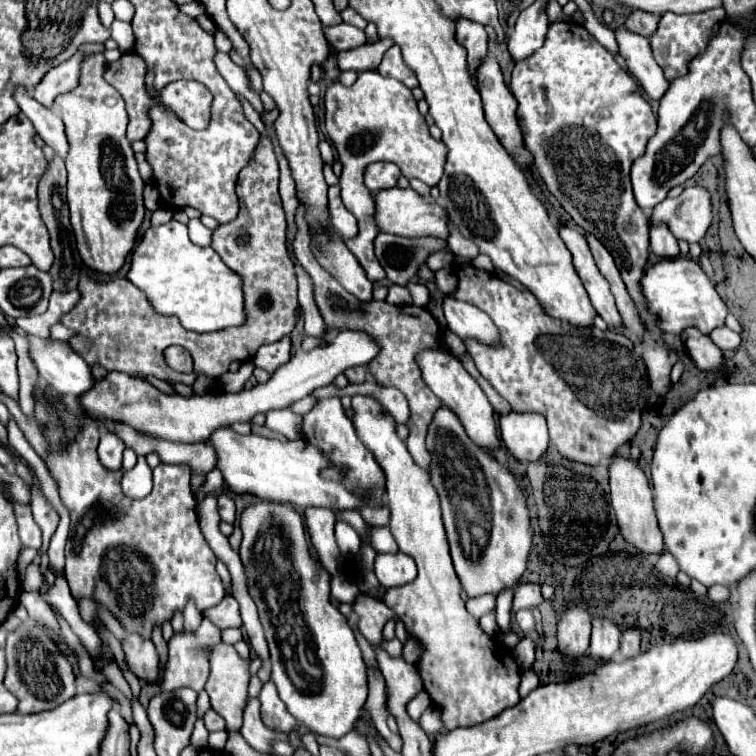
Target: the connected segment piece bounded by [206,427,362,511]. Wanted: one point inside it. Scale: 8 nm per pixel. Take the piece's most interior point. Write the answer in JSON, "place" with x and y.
{"place":[267,468]}

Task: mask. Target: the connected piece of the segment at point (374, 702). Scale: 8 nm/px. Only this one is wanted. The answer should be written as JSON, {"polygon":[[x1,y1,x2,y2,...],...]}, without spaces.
{"polygon":[[366,667,366,675,368,675,368,699,366,699,366,707,372,715,372,721,376,725,376,729,380,731,382,737,386,737,386,741,392,745,394,751,402,749,402,739,400,735,392,733,386,725,386,685,384,685,384,677,380,671]]}

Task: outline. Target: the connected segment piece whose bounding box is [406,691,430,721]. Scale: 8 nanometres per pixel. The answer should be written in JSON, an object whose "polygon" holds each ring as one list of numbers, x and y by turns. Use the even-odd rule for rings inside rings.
{"polygon":[[420,691,410,703,408,703,408,707,406,707,406,711,408,711,408,715,414,719,414,721,418,721,420,719,420,715,426,711,430,707,430,699,426,697,426,693,424,691]]}

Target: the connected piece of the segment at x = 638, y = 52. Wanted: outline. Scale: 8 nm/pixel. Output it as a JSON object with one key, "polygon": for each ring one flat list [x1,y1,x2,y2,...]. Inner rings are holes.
{"polygon":[[624,27,614,29,614,33,616,33,620,55,626,59,628,71,636,77,636,81,648,93,648,97,660,99,668,89,668,81,664,79,662,69,652,57,648,39,640,37,638,33,630,33]]}

